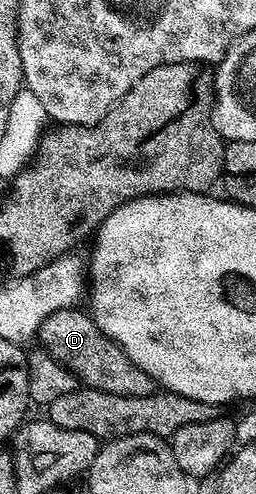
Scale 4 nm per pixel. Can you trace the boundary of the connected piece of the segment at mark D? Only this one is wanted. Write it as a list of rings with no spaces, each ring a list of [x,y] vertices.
[[[66,307],[57,313],[49,313],[39,327],[37,336],[42,350],[50,353],[61,365],[65,365],[84,387],[92,387],[105,393],[117,393],[117,397],[149,397],[155,394],[157,384],[145,369],[133,365],[129,357],[97,326],[86,310]]]

